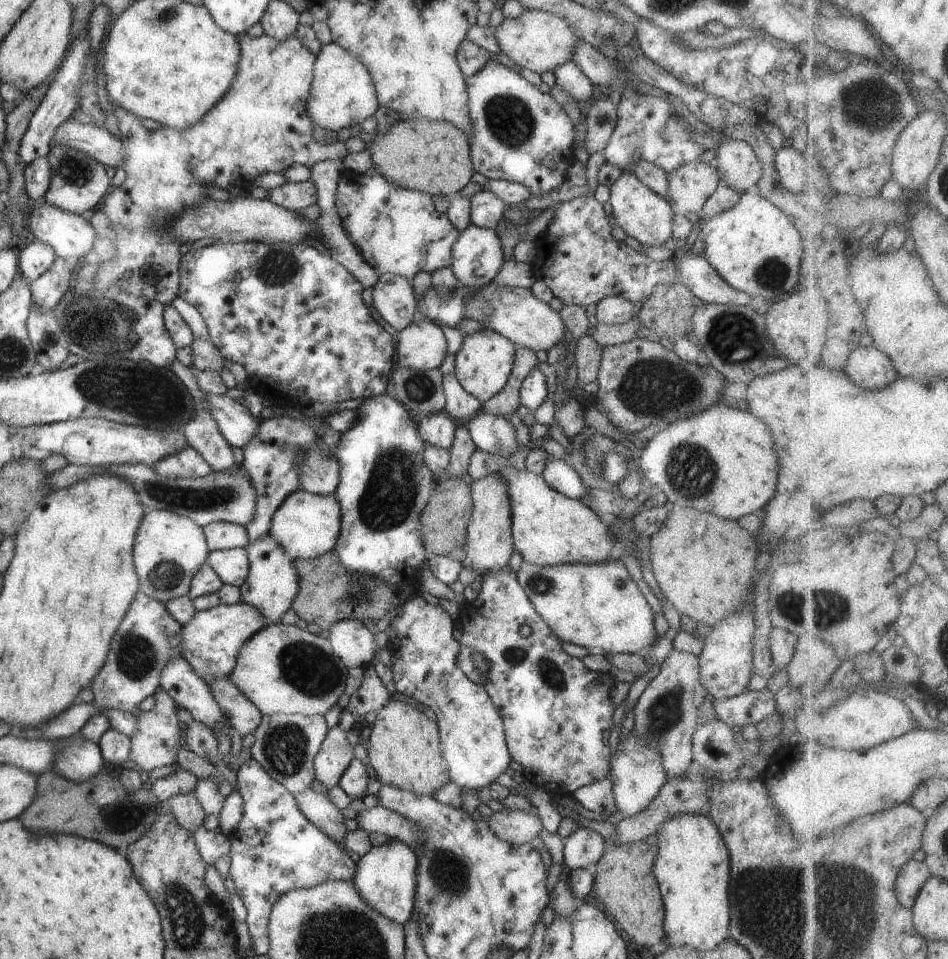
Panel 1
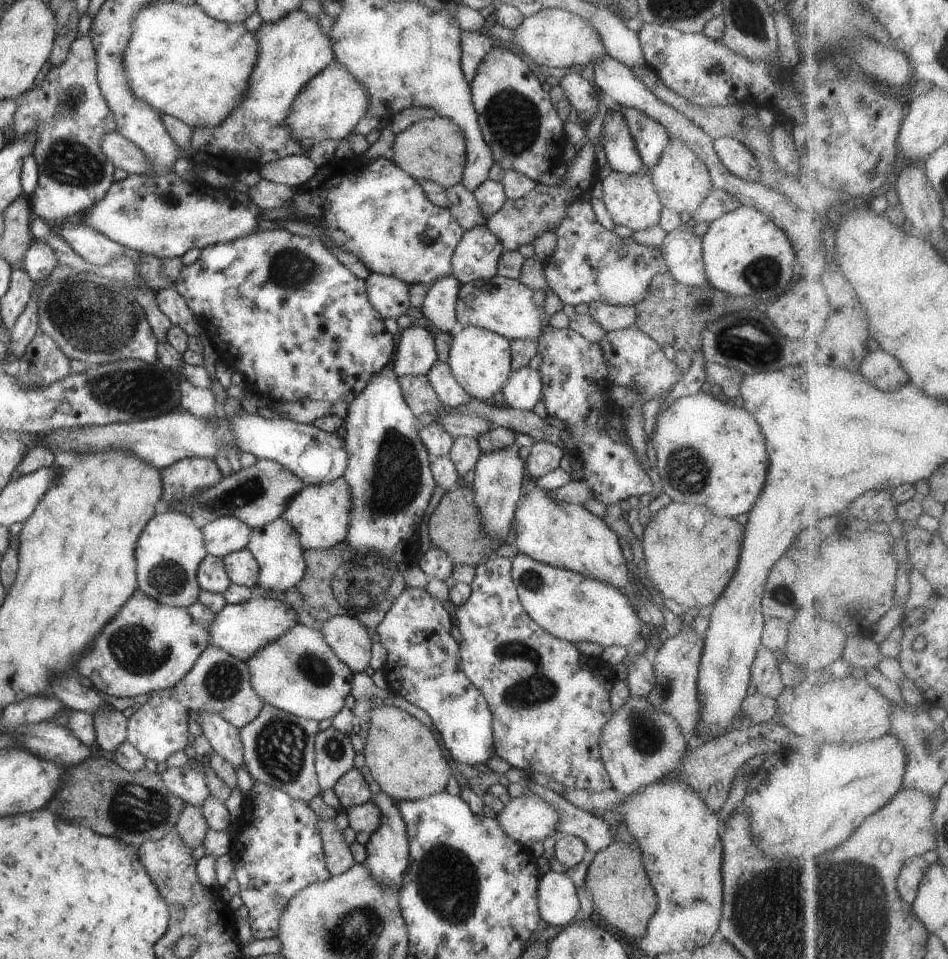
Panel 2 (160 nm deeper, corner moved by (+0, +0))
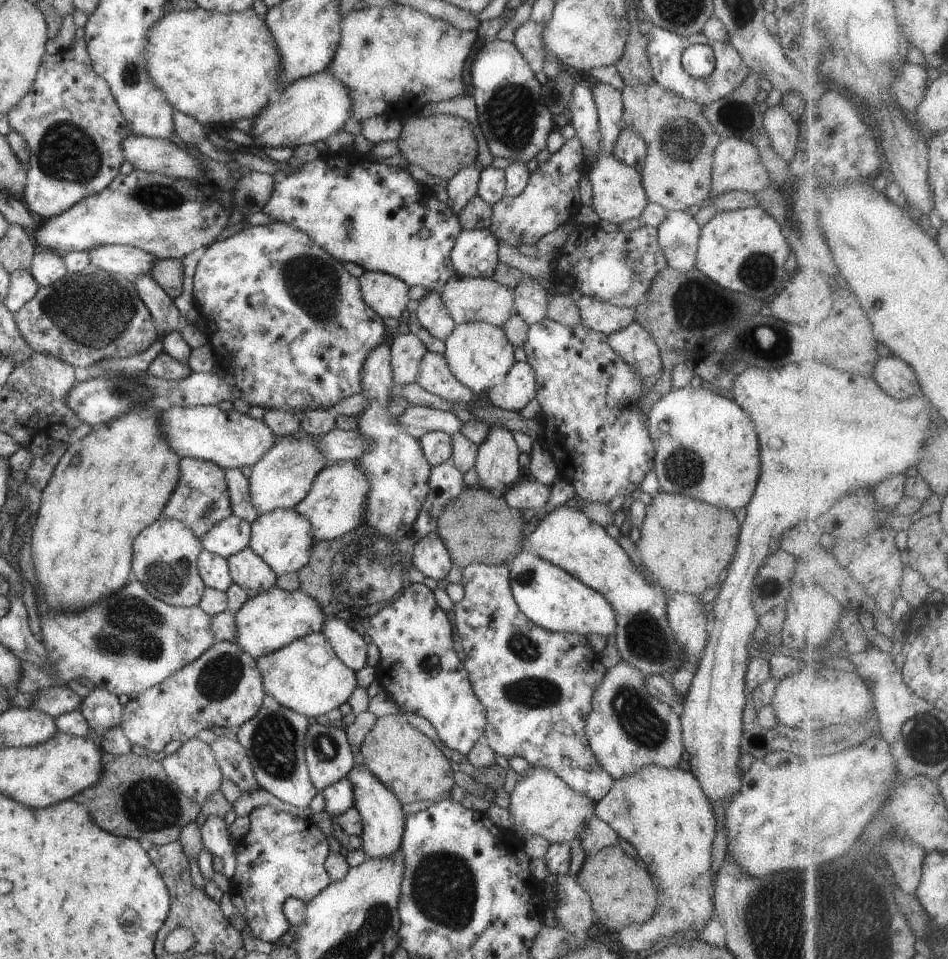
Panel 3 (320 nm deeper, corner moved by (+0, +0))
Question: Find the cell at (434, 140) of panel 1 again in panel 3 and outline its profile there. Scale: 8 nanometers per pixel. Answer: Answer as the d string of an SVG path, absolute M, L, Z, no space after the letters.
M435 113L431 116L411 115L403 121L397 145L408 164L417 164L428 174L447 181L477 159L476 136L468 120L458 115Z

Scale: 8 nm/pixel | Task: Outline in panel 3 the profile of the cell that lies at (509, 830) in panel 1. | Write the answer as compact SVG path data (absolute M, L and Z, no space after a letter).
M530 765L526 769L514 786L514 790L509 793L509 808L513 825L515 826L514 838L520 842L525 836L542 836L550 843L566 845L577 840L579 834L584 830L589 819L595 814L595 804L590 797L580 794L577 790L571 789L553 770L546 767Z

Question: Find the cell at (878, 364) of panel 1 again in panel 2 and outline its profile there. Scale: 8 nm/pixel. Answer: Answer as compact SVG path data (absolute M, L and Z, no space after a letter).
M884 350L872 352L863 361L862 372L885 391L898 392L908 386L912 380L904 364L890 352L884 352Z

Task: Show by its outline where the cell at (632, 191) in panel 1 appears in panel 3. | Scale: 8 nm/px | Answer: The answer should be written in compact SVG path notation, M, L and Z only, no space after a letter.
M599 154L596 163L586 174L589 176L593 190L591 207L604 222L620 224L624 220L639 218L643 208L650 202L641 181L641 174L612 155Z

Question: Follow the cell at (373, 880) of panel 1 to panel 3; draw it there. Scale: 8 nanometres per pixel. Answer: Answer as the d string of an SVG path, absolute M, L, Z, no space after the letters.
M365 765L352 768L346 778L352 783L354 808L359 812L362 832L363 851L368 857L391 857L401 846L405 827L405 815L401 802L370 772Z

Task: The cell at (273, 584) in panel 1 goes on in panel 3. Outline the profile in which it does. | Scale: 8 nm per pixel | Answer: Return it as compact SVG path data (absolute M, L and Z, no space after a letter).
M295 508L276 509L259 514L251 524L249 547L262 557L278 577L281 574L297 572L302 566L306 566L310 560L310 549L315 542L310 522Z

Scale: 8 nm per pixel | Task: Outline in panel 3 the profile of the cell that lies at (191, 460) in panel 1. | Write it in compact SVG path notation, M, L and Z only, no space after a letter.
M182 457L179 460L179 467L180 480L161 516L186 523L201 540L214 525L233 514L225 469L213 462L192 457Z

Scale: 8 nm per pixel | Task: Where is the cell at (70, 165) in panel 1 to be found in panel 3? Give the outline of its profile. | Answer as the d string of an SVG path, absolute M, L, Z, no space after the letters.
M84 38L74 39L69 47L56 54L45 53L30 90L7 117L11 130L19 132L30 149L22 199L26 208L42 222L66 212L83 198L102 192L120 174L120 166L125 161L123 140L134 135L110 85L94 72Z

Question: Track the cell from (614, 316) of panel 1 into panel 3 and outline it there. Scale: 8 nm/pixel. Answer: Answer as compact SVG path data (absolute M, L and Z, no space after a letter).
M582 294L575 303L579 308L581 323L593 331L612 334L635 321L634 307L617 307L607 299L598 300L590 294Z

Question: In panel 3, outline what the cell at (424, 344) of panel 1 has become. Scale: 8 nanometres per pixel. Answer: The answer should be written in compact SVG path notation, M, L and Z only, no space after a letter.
M399 334L391 345L390 366L396 385L416 383L422 357L427 353L426 347L416 335Z

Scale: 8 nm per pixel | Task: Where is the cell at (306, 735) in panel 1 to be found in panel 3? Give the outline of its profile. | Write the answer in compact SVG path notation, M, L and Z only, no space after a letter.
M265 694L261 709L237 732L239 743L247 750L258 784L276 798L306 808L316 796L305 761L305 736L308 717L282 706Z

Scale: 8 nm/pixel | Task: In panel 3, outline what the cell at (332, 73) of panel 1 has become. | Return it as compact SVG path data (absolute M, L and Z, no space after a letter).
M328 71L297 81L284 87L254 119L251 136L258 139L263 148L295 148L301 144L316 144L325 141L331 134L342 130L348 120L352 99L349 90Z

